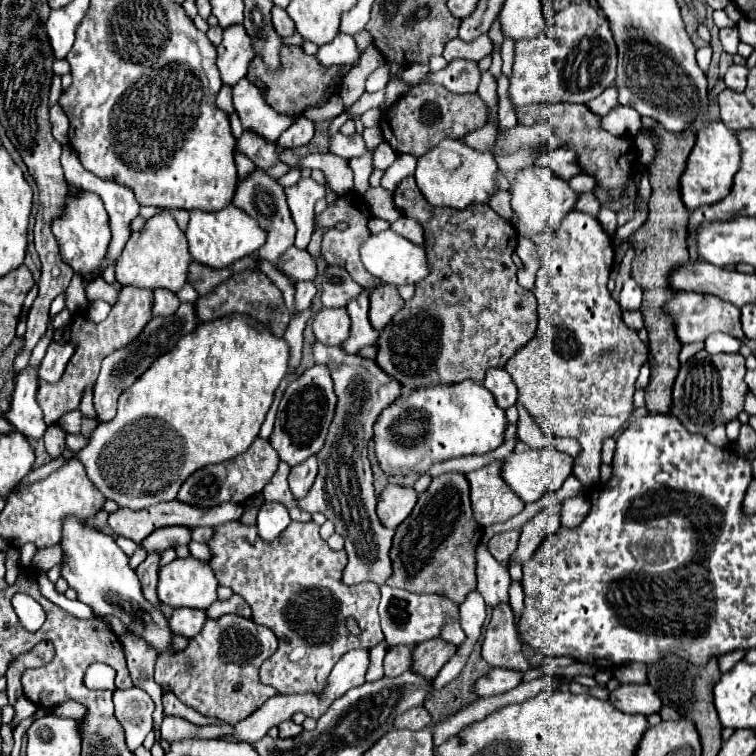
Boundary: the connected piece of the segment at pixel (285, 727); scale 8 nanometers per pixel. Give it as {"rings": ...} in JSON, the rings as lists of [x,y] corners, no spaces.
{"rings":[[[286,720],[282,722],[282,726],[278,726],[278,732],[280,732],[280,738],[294,738],[302,732],[302,726],[296,726],[292,720]]]}

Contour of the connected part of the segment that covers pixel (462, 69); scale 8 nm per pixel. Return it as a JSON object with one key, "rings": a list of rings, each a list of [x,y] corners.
{"rings":[[[454,60],[444,70],[428,74],[430,82],[442,84],[446,90],[454,94],[472,94],[480,84],[480,70],[476,62],[470,60]]]}

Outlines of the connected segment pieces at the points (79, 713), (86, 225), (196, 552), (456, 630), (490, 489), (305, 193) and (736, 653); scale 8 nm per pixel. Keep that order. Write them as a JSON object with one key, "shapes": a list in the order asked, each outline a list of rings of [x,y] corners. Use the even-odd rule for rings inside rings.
{"shapes":[[[[70,700],[70,702],[66,702],[66,704],[56,706],[52,712],[58,714],[58,716],[62,716],[62,718],[72,718],[72,720],[78,720],[78,722],[80,722],[80,720],[86,716],[86,706]]],[[[86,192],[76,198],[68,194],[64,216],[52,222],[52,232],[56,236],[62,260],[70,264],[72,270],[82,276],[82,280],[92,282],[94,278],[100,276],[100,268],[106,266],[106,254],[110,246],[110,228],[108,228],[108,214],[102,206],[102,200],[96,194]]],[[[190,542],[188,544],[188,550],[190,550],[190,554],[194,556],[194,558],[198,558],[198,560],[202,560],[202,562],[210,562],[210,558],[212,558],[212,554],[210,554],[210,548],[206,546],[206,544],[200,544],[200,542]]],[[[452,618],[452,620],[448,620],[448,622],[446,622],[446,626],[442,626],[442,630],[440,630],[438,638],[442,638],[442,640],[446,640],[448,644],[452,644],[452,646],[456,646],[456,648],[460,648],[460,646],[462,646],[462,642],[466,640],[464,630],[460,628],[460,618]]],[[[492,462],[466,474],[474,518],[480,526],[506,522],[524,510],[524,502],[502,482],[502,462]]],[[[312,178],[298,180],[298,184],[284,188],[288,208],[296,222],[298,234],[294,238],[294,246],[306,250],[312,236],[312,220],[314,220],[314,204],[318,198],[326,196],[326,186],[318,186]]],[[[732,650],[730,654],[724,654],[718,658],[718,664],[720,664],[720,672],[728,672],[732,666],[736,666],[742,658],[744,658],[746,650]]]]}

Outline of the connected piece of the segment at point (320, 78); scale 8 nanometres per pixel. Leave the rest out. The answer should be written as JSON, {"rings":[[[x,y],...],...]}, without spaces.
{"rings":[[[282,46],[280,50],[280,68],[278,70],[270,70],[262,58],[254,58],[246,78],[258,88],[258,90],[266,90],[264,100],[268,106],[272,106],[276,112],[284,112],[284,114],[302,114],[308,106],[314,106],[324,92],[328,90],[330,82],[338,78],[338,66],[322,66],[316,56],[306,56],[300,46]]]}

